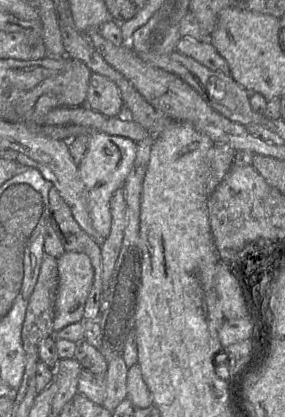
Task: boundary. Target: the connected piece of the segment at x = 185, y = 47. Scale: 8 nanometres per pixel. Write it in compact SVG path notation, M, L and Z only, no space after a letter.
M181 38L176 46L176 51L188 56L212 71L230 75L230 69L226 60L218 53L209 42L198 41L189 38Z

